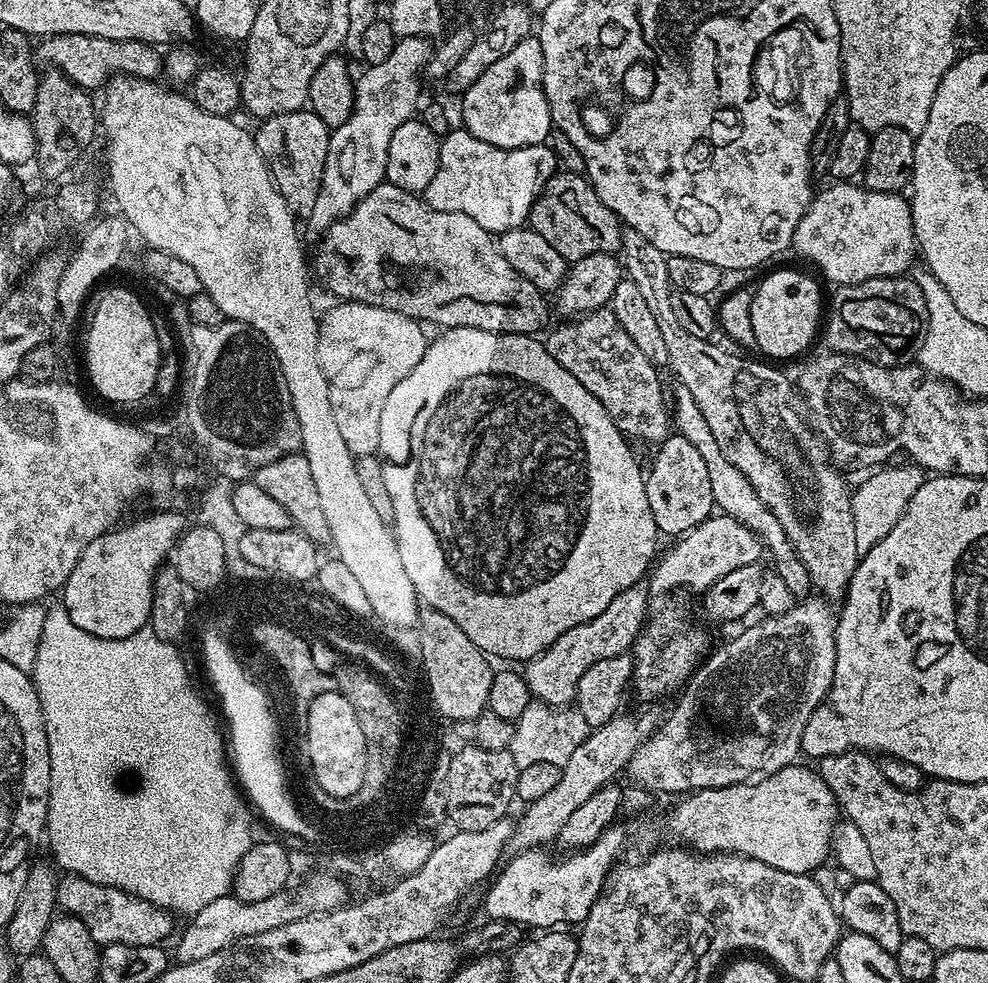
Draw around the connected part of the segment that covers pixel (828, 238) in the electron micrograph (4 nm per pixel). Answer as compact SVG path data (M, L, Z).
M832 182L829 188L824 188L815 193L812 198L811 206L806 210L806 214L802 218L802 222L798 222L798 226L794 230L794 238L792 239L792 248L804 260L809 260L815 271L821 277L832 283L832 286L843 286L846 284L857 284L858 282L866 282L870 278L882 278L883 276L902 276L905 275L913 267L912 259L917 259L918 249L916 247L916 235L914 234L914 222L912 221L912 205L901 193L898 192L879 192L878 190L870 190L856 182Z

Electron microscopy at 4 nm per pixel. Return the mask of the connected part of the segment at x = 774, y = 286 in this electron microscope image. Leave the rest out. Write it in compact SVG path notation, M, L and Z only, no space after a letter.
M780 268L777 272L770 273L761 284L755 285L754 306L750 306L750 323L754 326L756 348L773 356L768 357L773 361L788 360L791 356L806 351L808 343L815 336L817 339L818 329L822 324L822 308L820 312L817 277L812 276L795 272L792 268Z

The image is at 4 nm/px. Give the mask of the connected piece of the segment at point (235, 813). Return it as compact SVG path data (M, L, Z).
M63 606L56 608L49 607L44 614L42 622L42 636L38 642L38 654L34 658L34 666L31 670L32 684L36 687L36 693L40 699L40 709L44 715L44 729L46 730L46 738L48 739L48 749L50 750L50 798L48 799L48 822L46 825L46 840L48 836L48 844L52 847L51 859L54 861L57 869L63 870L65 873L81 876L90 882L98 882L106 886L114 886L118 890L128 892L132 896L142 898L146 902L153 904L155 908L165 908L167 912L175 914L177 917L190 918L198 910L202 910L202 906L207 906L209 902L214 902L214 898L222 898L229 895L232 890L232 879L238 870L238 862L242 862L242 854L246 854L246 850L252 847L254 837L252 837L252 824L248 821L249 805L246 803L245 797L238 791L237 785L234 783L233 773L230 771L229 761L226 758L226 740L216 729L216 724L212 721L212 716L208 713L208 708L204 705L202 697L196 693L196 688L192 685L192 680L188 677L188 668L184 665L184 660L180 657L180 652L175 643L158 638L152 633L151 627L145 626L139 632L130 634L126 638L118 638L117 640L107 640L106 638L98 638L94 634L86 634L86 630L78 630L78 626L74 626L74 622L70 622L68 611Z

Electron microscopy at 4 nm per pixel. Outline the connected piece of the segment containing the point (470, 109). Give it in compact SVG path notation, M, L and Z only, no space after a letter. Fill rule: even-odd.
M539 35L527 36L510 54L502 54L474 86L462 94L460 104L462 126L474 138L499 148L521 148L543 144L554 132L550 106L544 93L544 63Z

